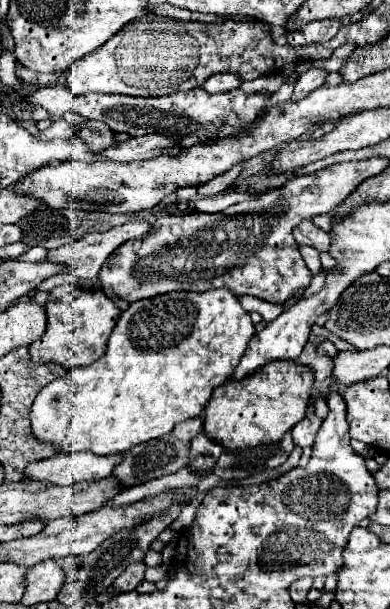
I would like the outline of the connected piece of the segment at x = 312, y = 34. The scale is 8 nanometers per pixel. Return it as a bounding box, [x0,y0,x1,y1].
[287,18,341,46]

